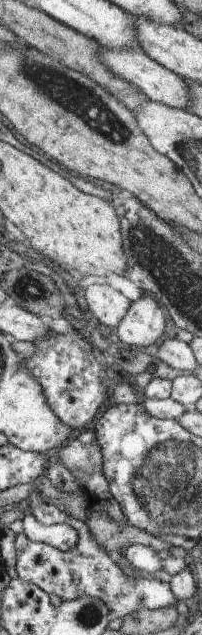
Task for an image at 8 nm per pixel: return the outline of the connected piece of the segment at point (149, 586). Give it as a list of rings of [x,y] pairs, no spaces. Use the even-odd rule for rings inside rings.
[[[43,500],[33,502],[28,512],[36,519],[43,519],[43,525],[67,523],[78,536],[76,545],[70,550],[61,550],[52,546],[30,542],[23,550],[17,550],[17,573],[19,578],[33,583],[44,593],[55,593],[63,601],[77,600],[81,597],[98,598],[111,611],[112,617],[124,618],[141,608],[175,607],[177,599],[171,592],[169,583],[157,578],[132,579],[124,575],[116,563],[114,555],[107,554],[93,539],[85,522],[75,520],[54,504],[43,505]]]

